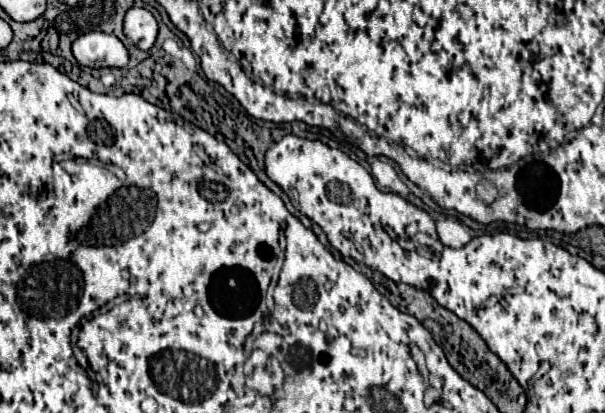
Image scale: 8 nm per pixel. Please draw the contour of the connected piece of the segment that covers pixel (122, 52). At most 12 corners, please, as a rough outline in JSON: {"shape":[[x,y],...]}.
{"shape":[[105,32],[73,42],[73,56],[89,68],[123,68],[127,48]]}

